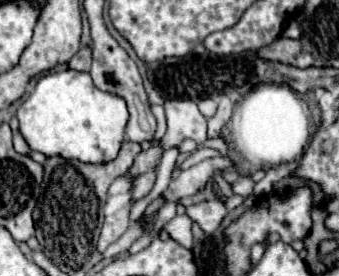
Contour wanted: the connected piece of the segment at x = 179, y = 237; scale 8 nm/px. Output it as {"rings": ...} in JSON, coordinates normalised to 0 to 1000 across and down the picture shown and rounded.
{"rings":[[[513,783],[484,833],[537,891],[566,899],[566,797],[555,783]]]}

